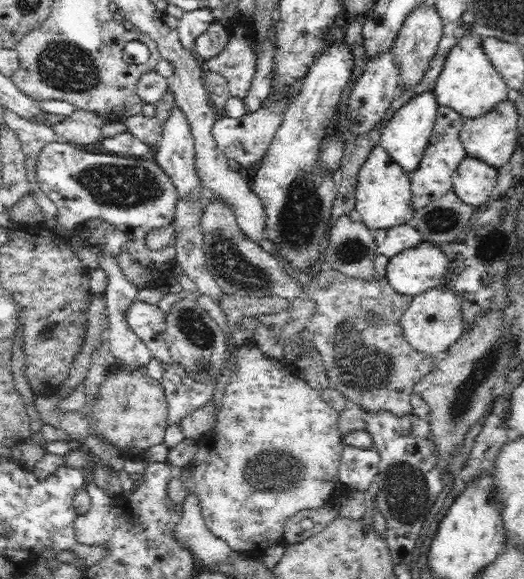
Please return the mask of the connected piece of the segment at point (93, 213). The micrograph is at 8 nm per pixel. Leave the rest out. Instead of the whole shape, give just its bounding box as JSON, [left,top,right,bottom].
[36,142,180,288]

